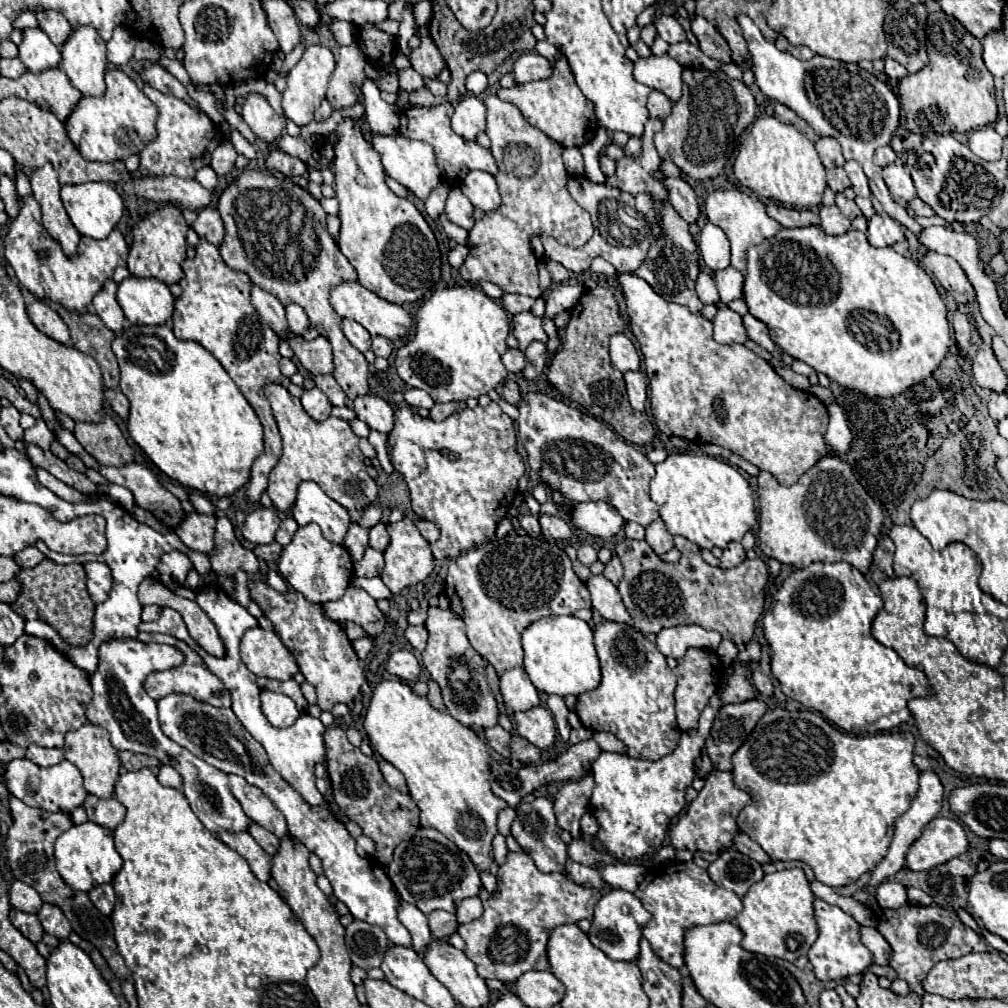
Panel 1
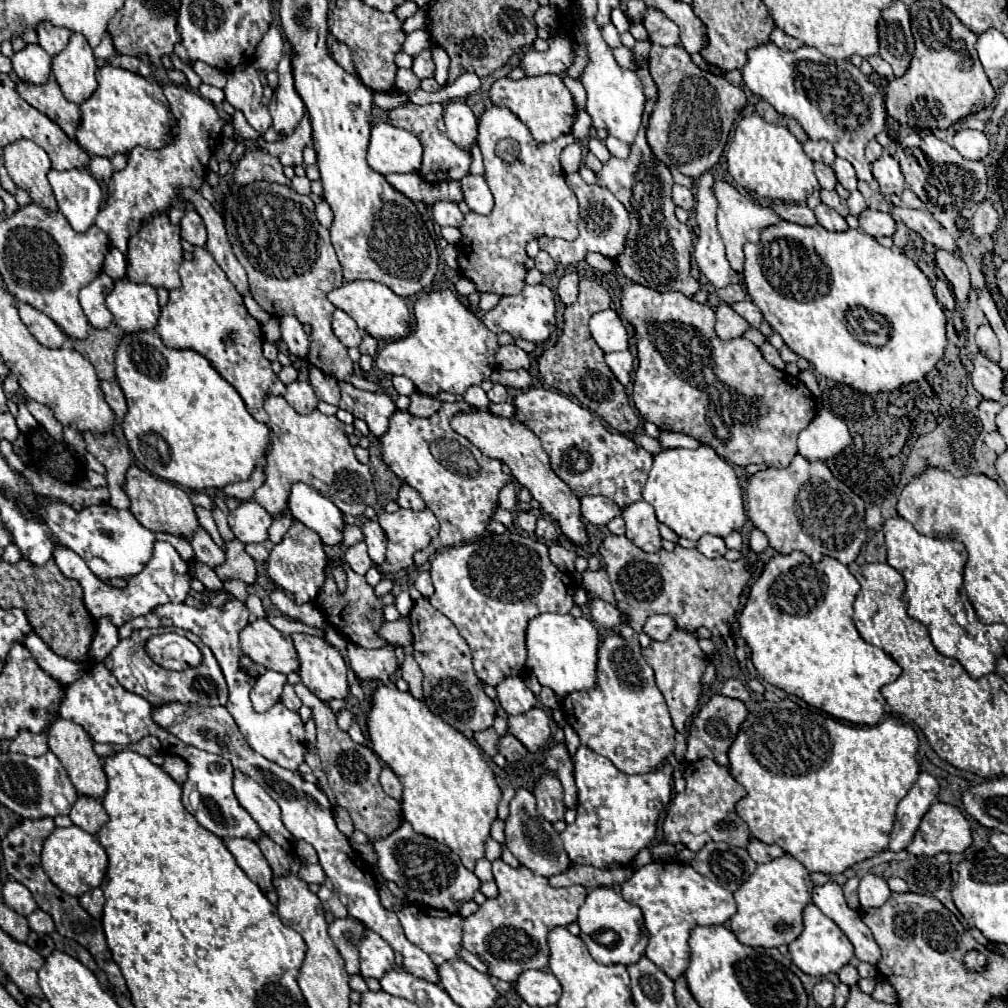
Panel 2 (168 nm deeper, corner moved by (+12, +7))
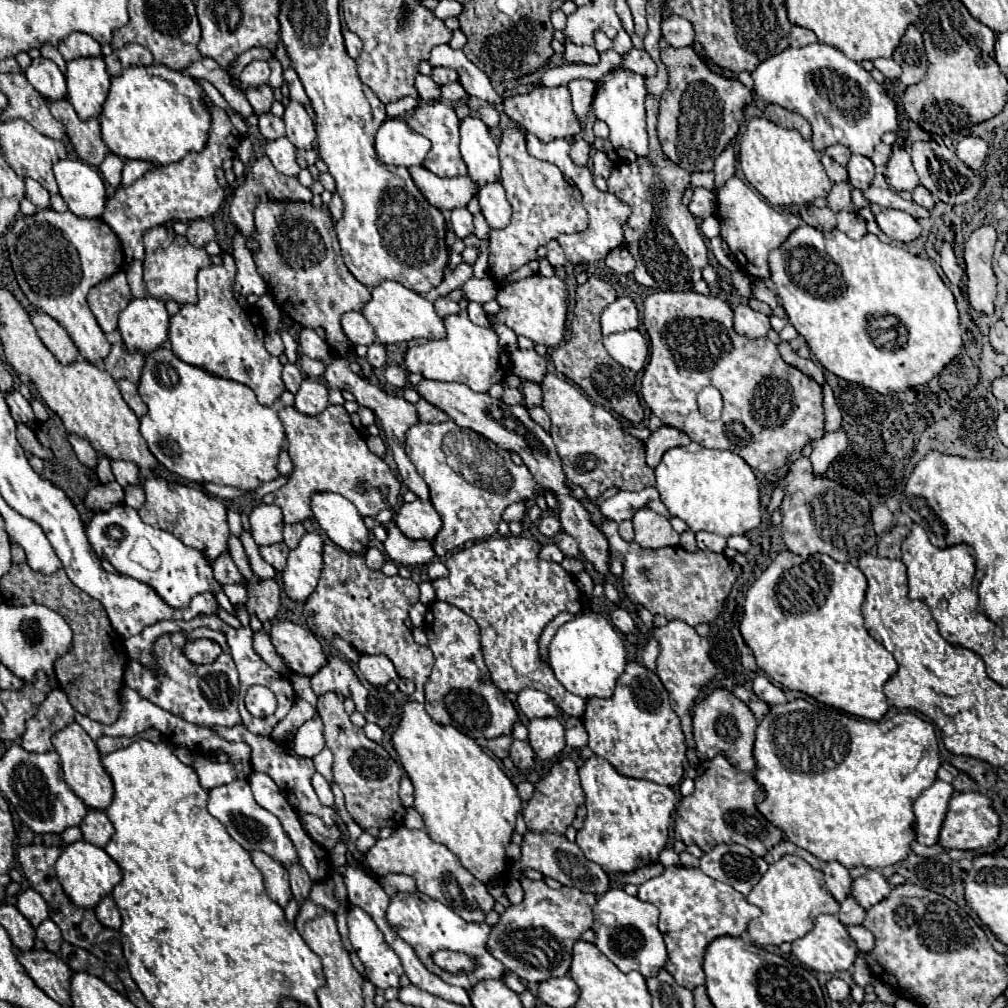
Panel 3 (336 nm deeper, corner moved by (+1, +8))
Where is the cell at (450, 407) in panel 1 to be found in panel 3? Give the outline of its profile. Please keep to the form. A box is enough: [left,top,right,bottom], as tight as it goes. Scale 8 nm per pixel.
[415,398,449,422]

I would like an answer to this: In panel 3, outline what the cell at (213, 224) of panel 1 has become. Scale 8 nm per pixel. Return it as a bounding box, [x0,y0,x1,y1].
[187,220,215,246]

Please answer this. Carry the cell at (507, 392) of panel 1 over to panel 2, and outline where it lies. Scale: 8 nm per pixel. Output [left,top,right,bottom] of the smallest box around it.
[488,385,508,403]

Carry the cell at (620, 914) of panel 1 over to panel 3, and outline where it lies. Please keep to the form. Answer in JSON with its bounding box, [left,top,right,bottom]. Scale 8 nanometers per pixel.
[593,888,667,978]

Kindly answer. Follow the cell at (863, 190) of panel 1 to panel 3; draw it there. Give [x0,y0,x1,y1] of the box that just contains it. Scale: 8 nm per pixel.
[847,156,873,190]

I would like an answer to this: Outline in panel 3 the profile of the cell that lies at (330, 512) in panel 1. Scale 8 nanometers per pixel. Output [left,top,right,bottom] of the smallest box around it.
[311,492,369,554]

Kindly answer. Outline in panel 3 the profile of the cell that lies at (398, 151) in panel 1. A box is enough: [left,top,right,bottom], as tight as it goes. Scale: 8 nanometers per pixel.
[375,118,431,166]

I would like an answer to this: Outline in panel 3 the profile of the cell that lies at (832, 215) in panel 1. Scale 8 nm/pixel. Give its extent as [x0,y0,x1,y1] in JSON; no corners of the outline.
[837,212,867,240]

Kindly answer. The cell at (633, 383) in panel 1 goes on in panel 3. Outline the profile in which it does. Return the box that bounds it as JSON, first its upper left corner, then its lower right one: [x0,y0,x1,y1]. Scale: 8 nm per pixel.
[603,330,647,372]

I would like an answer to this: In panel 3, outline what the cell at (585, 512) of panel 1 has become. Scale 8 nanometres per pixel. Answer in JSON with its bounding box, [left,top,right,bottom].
[599,486,659,522]

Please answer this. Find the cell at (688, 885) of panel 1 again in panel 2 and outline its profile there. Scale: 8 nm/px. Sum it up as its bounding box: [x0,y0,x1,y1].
[622,861,736,981]

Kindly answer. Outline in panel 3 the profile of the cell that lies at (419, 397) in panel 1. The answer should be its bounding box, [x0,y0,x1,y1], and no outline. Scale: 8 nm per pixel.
[385,366,407,388]

